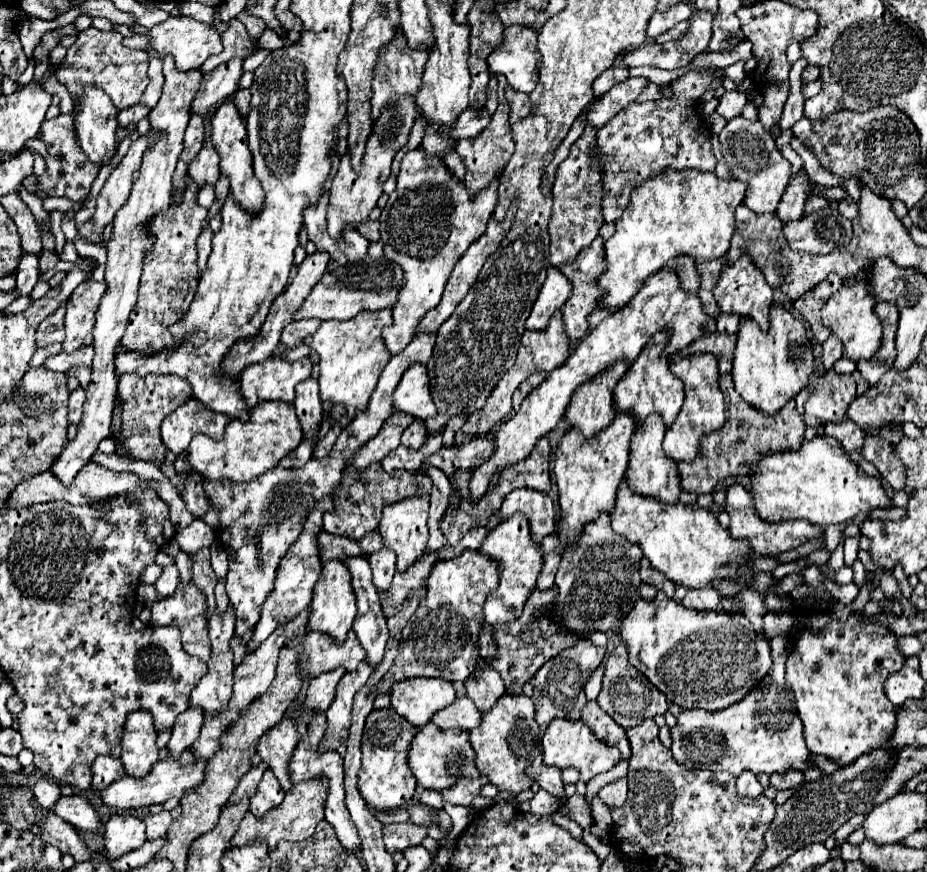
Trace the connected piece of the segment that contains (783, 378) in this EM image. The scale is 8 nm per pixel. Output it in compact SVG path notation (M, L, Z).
M782 304L770 306L770 328L762 332L760 326L750 318L740 318L738 344L734 352L734 368L732 378L740 396L760 408L764 414L778 412L790 398L794 398L806 384L812 374L812 348L804 348L808 344L808 332L804 324Z

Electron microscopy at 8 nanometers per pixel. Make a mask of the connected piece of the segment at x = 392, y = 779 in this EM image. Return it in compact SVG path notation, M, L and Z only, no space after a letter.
M392 708L374 710L368 714L364 734L362 734L362 768L358 774L358 788L366 804L376 812L392 812L402 808L416 788L416 780L408 768L406 756L410 740L416 736L418 728L408 724Z

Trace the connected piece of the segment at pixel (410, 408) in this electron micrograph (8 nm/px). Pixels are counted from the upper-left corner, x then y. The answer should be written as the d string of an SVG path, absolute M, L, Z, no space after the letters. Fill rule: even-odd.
M412 364L412 368L404 372L394 392L394 406L400 412L412 414L422 420L436 414L436 406L430 396L430 380L424 364Z

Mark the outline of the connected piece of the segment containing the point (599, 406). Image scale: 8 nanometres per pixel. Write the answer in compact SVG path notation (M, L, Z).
M622 360L612 364L608 372L580 384L566 408L564 418L572 428L576 428L584 438L592 438L602 432L612 420L612 390L616 382L624 376L628 364Z

